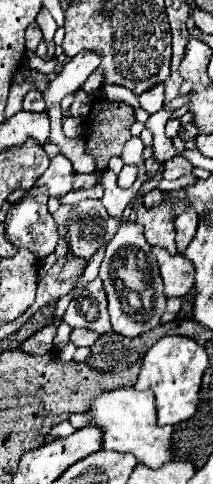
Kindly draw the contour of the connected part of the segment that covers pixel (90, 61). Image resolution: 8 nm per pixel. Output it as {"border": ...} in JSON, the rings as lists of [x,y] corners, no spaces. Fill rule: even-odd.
{"border":[[[80,52],[78,56],[70,58],[68,64],[64,64],[62,72],[58,76],[54,76],[48,82],[48,88],[42,92],[44,102],[46,102],[44,114],[48,114],[48,110],[52,106],[60,104],[66,96],[70,96],[78,88],[82,88],[82,84],[96,70],[96,66],[98,66],[98,56],[94,56],[94,52]]]}

